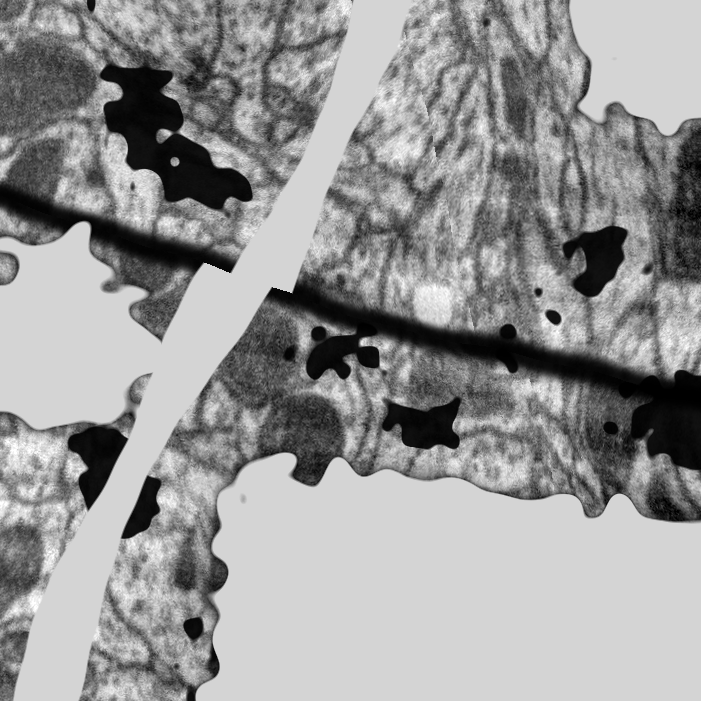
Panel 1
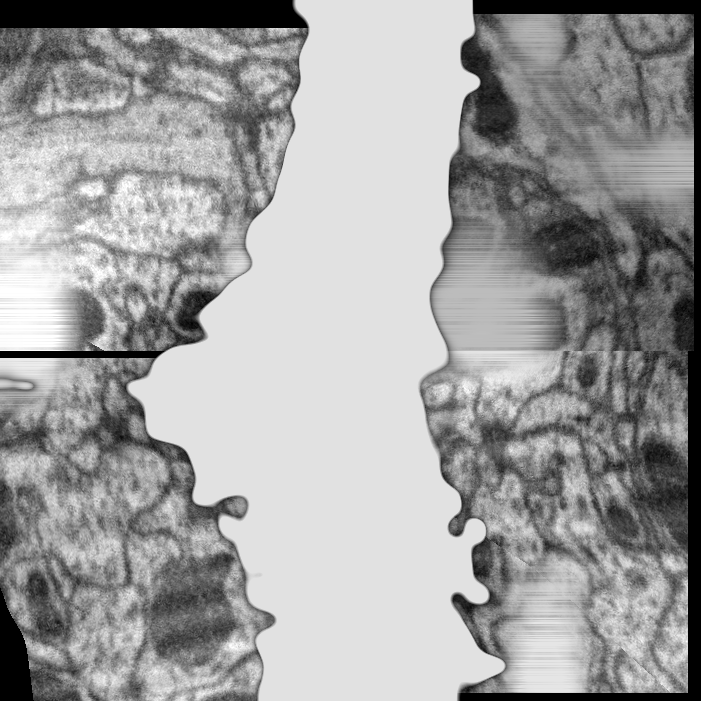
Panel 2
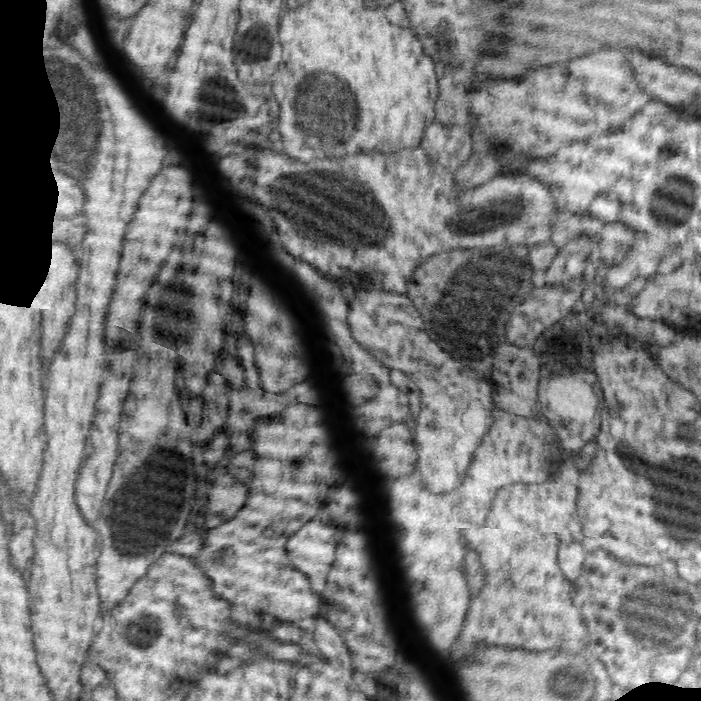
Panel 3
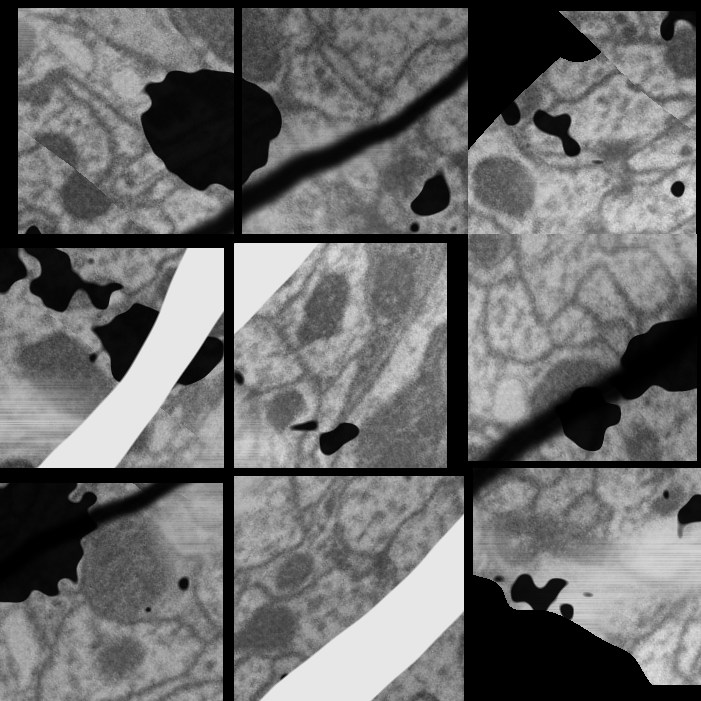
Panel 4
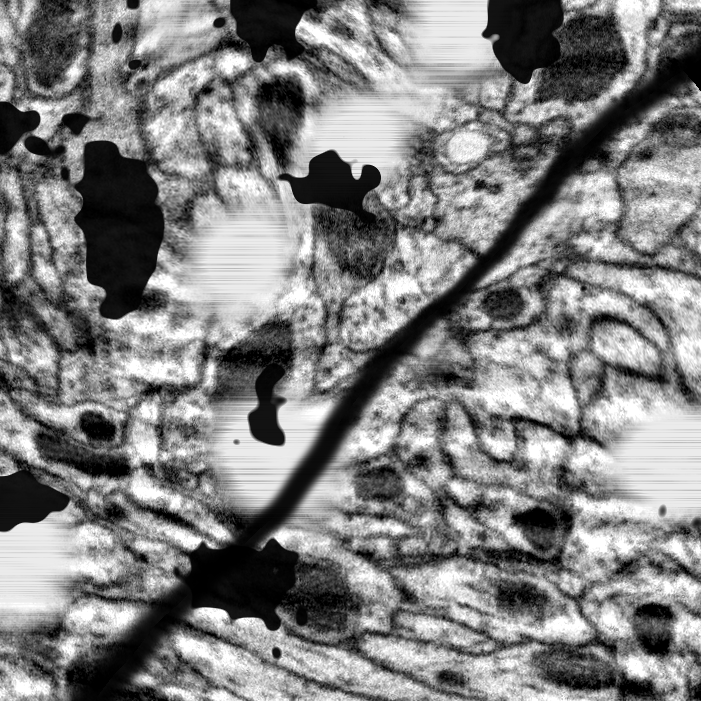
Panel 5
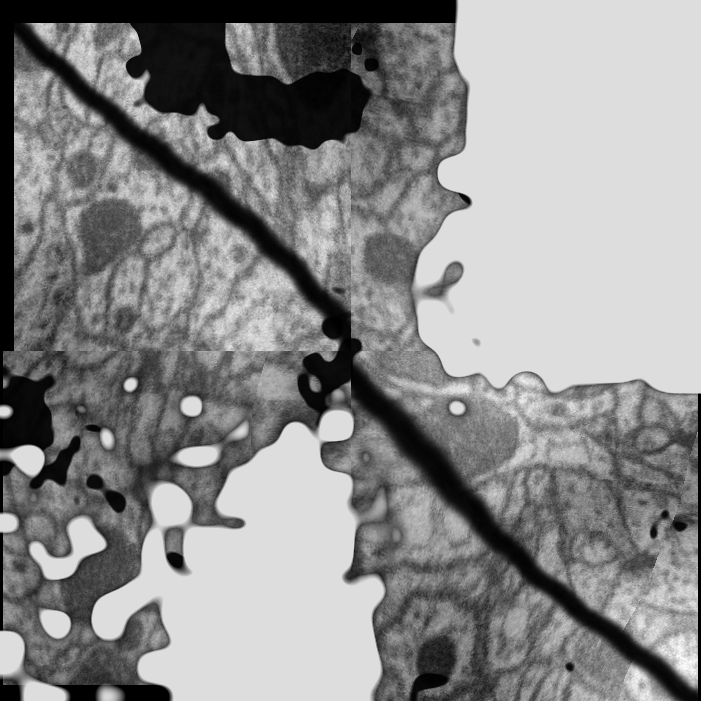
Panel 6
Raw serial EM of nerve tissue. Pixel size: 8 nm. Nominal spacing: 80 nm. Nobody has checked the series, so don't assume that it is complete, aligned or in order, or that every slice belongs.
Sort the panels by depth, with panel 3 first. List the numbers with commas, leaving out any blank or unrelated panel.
3, 2, 5, 4, 6, 1

